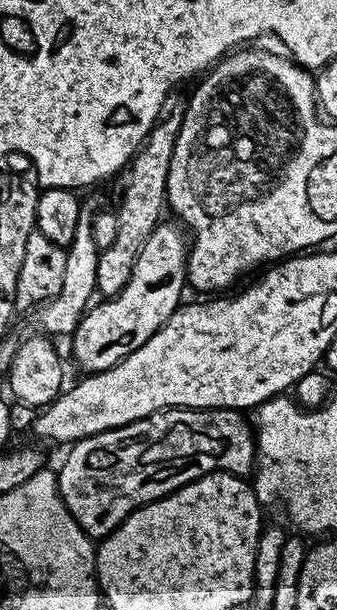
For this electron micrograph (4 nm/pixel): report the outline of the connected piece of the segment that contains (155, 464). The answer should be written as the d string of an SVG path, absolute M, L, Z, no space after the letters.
M168 408L155 411L130 425L79 439L67 450L69 452L61 467L57 468L60 496L75 523L89 538L100 541L138 508L164 499L202 476L218 471L249 476L255 464L255 432L243 415L235 408Z

